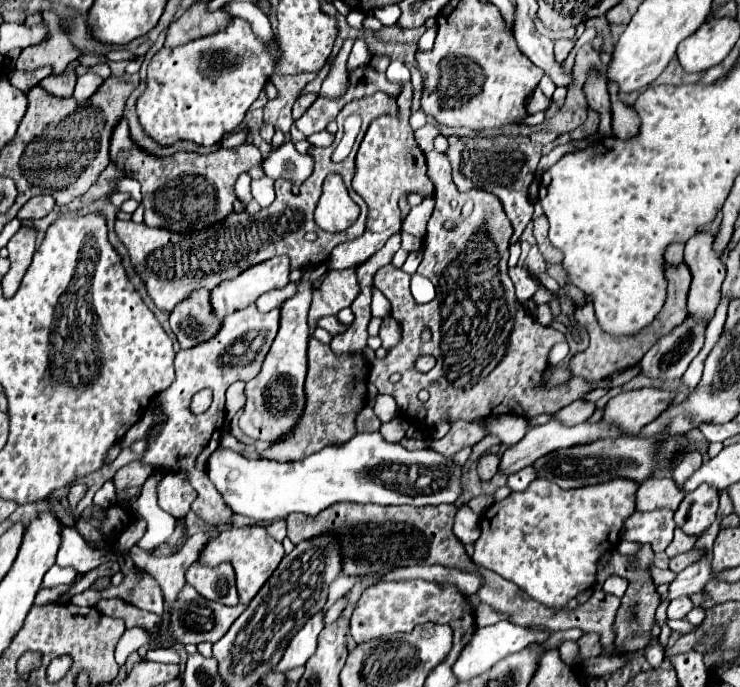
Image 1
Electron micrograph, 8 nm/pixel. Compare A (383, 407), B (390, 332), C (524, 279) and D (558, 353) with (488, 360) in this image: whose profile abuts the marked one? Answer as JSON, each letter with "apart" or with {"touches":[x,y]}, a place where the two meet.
{"A":{"touches":[394,400]},"B":{"touches":[400,331]},"C":{"touches":[514,287]},"D":{"touches":[550,351]}}

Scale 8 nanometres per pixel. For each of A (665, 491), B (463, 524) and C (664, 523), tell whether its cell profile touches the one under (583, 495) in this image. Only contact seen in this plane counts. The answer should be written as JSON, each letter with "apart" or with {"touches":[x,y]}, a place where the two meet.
{"A":{"touches":[633,496]},"B":{"touches":[480,529]},"C":{"touches":[622,524]}}

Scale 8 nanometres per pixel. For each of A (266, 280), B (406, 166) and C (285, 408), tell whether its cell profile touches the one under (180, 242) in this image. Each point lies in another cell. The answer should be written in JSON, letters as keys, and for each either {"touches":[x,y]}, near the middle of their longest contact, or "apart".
{"A":{"touches":[255,265]},"B":{"touches":[360,197]},"C":{"touches":[314,264]}}

